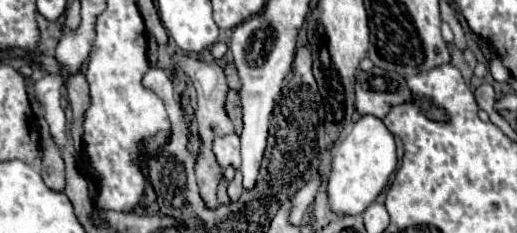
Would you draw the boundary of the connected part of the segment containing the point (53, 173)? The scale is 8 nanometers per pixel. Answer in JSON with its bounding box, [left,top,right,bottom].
[39,120,65,192]

